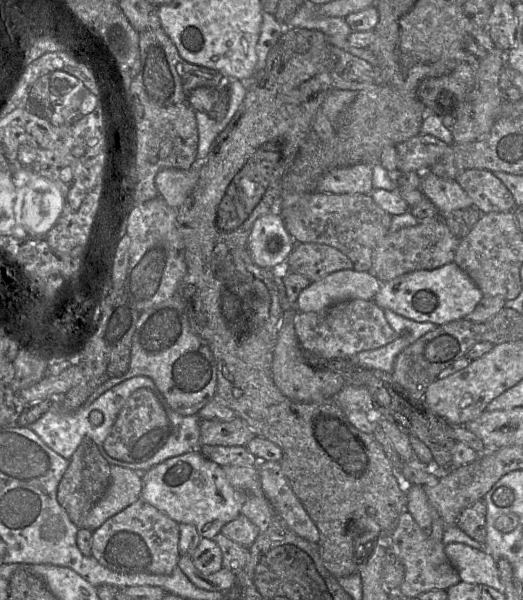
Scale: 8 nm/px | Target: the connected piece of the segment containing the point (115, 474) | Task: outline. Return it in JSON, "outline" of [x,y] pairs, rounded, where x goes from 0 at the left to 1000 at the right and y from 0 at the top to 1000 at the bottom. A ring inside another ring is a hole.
{"outline":[[[212,775],[208,810],[170,853],[155,880],[184,883],[205,865],[270,830],[272,815],[270,788]]]}

